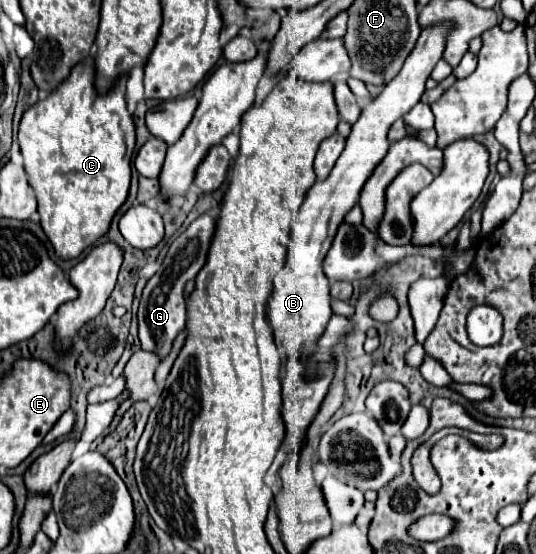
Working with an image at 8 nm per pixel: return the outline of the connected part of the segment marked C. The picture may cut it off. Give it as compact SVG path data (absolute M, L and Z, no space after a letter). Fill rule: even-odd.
M85 61L79 63L69 79L47 99L37 101L29 107L19 123L19 147L23 155L23 167L27 171L27 181L37 199L39 223L55 249L57 259L69 261L79 257L87 247L95 245L111 225L113 215L125 203L131 179L131 155L135 147L135 125L125 103L125 83L127 77L119 79L117 85L107 95L97 95L93 87L95 69Z

